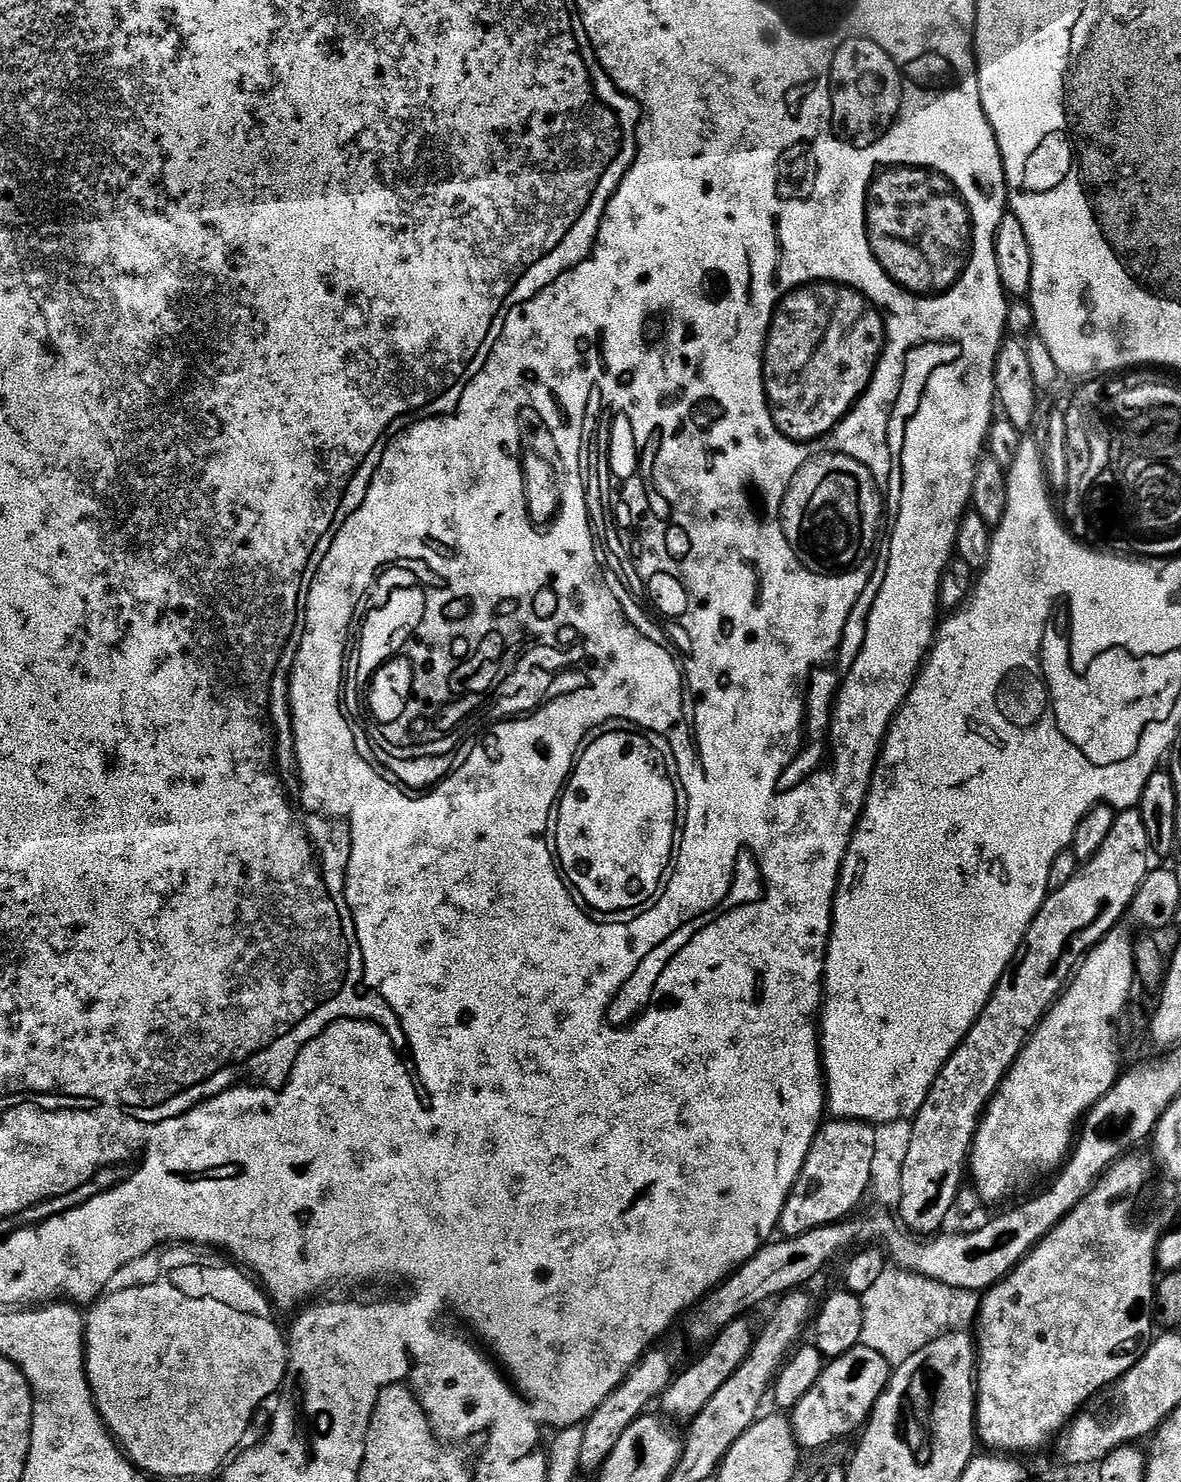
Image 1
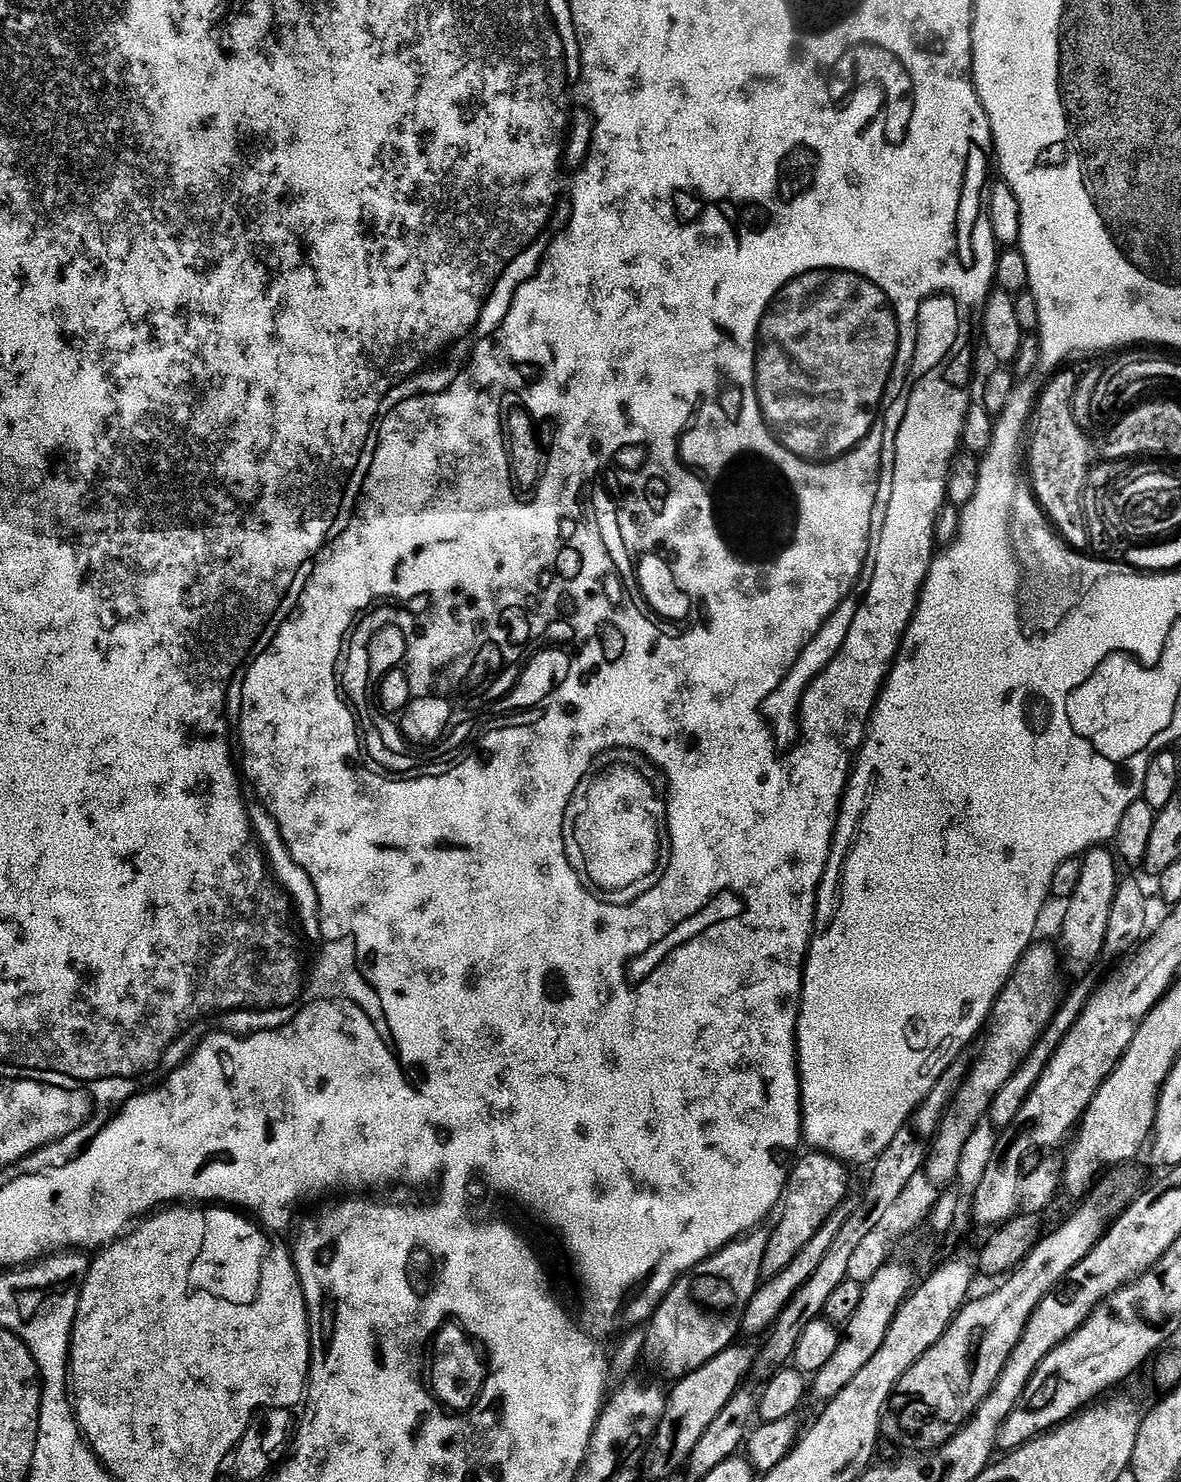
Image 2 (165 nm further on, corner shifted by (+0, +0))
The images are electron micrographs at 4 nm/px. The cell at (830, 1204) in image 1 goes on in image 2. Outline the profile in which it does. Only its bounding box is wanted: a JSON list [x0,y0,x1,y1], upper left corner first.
[760,1151,849,1279]

